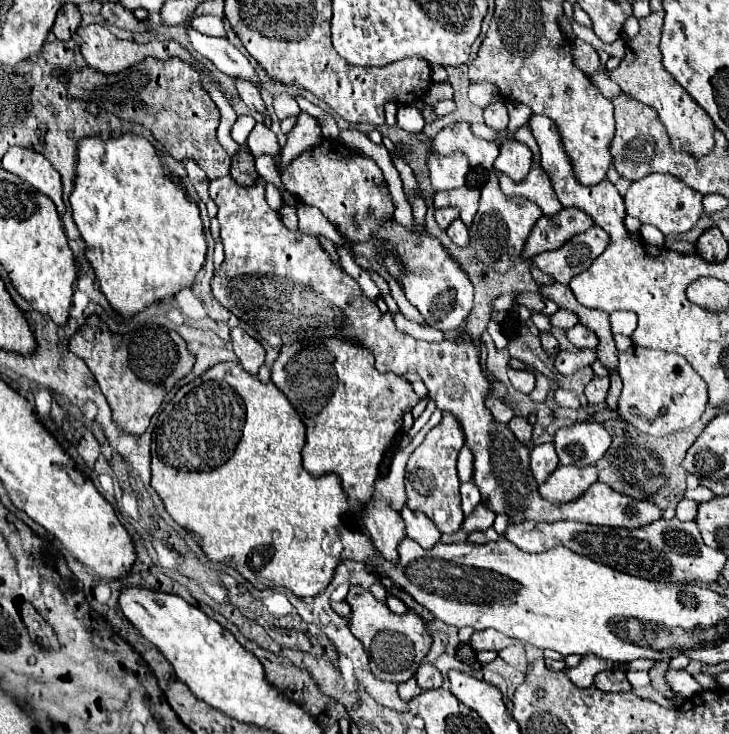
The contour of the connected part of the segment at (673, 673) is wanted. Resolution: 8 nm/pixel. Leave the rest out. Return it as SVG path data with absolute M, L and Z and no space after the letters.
M669 670L667 672L667 682L671 684L673 692L679 692L687 698L701 692L701 686L695 682L695 678L693 676L681 676L679 670Z

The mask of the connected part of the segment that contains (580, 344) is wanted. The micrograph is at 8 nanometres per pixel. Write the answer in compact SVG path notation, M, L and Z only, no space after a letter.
M581 324L565 330L565 334L567 334L567 340L569 340L575 348L579 348L579 350L585 350L585 348L587 348L587 350L593 350L593 348L597 348L597 344L599 344L597 336L595 336L591 330L587 330L585 326L581 326Z

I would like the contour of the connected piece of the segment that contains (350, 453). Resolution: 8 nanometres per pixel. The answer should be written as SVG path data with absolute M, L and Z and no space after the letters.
M325 338L323 342L313 340L281 346L279 358L271 368L271 380L287 396L287 400L305 422L307 440L301 452L303 468L315 478L325 474L339 474L343 492L351 500L357 500L361 504L369 502L375 492L373 482L379 476L383 454L401 428L401 414L405 410L411 410L420 401L411 384L395 374L379 374L369 350L331 338Z

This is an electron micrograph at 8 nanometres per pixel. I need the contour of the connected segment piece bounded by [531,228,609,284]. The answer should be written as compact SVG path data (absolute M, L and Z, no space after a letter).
M593 228L581 236L573 236L561 248L533 256L531 266L555 278L555 282L569 284L569 280L587 270L593 260L607 248L609 236L605 230Z

